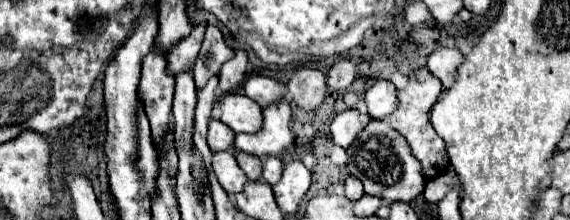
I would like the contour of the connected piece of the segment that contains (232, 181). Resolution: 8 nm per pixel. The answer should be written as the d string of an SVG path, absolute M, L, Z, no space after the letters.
M223 150L213 154L213 172L227 194L237 194L239 190L243 190L243 186L247 182L247 176L239 168L235 156L231 156L229 152L223 152Z

